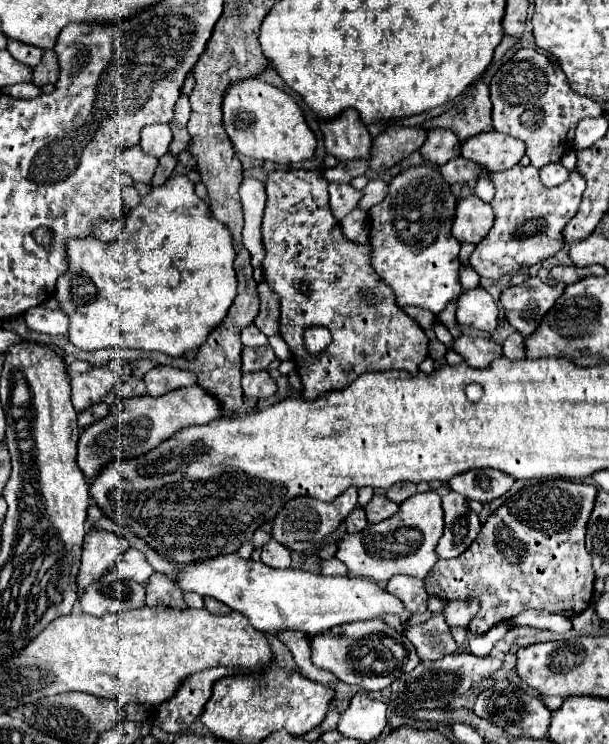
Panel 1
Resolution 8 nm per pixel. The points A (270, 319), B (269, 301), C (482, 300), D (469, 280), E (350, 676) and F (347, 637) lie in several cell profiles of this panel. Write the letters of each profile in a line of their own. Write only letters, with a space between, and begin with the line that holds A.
A B
C
D
E F

